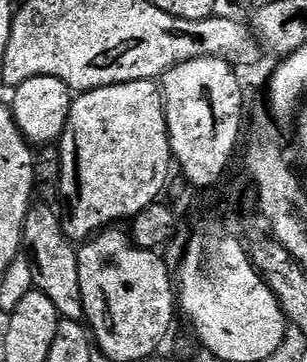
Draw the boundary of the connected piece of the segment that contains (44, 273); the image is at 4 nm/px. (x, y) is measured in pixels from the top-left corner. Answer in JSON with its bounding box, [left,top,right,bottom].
[23,203,85,321]

